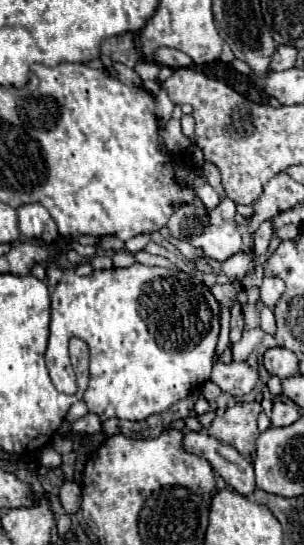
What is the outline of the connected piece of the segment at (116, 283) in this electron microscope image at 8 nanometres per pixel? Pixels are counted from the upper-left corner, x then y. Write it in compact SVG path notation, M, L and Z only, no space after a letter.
M137 261L125 269L111 267L93 271L87 277L79 277L73 269L67 269L51 293L51 335L45 353L49 377L57 391L67 395L75 393L77 385L67 355L67 343L71 337L79 337L89 347L89 385L83 395L89 411L103 421L111 417L143 421L153 413L167 411L209 379L211 367L217 363L219 313L219 301L209 293L209 287L201 279L179 269L149 267Z

